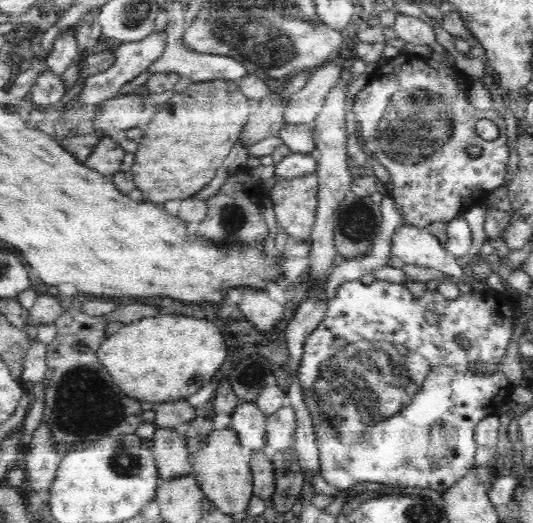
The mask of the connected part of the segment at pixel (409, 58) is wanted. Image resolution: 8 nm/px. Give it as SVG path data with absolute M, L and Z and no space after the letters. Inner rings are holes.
M401 52L398 56L386 62L382 62L371 76L369 83L354 97L352 111L356 115L355 121L361 124L359 134L361 134L361 137L365 140L365 151L372 153L372 155L379 160L381 165L386 167L389 171L391 178L388 192L393 196L395 206L402 211L404 224L417 228L425 228L435 221L450 222L457 214L464 213L469 207L484 202L487 200L487 196L490 192L499 186L503 186L506 173L505 167L507 167L510 153L507 143L506 123L504 122L504 118L501 118L493 108L483 110L476 109L471 102L469 102L467 84L467 76L461 70L458 70L457 67L445 67L439 70L433 69L424 62L419 54ZM401 89L433 91L439 94L439 97L443 97L445 105L451 109L451 113L453 114L453 133L451 133L448 142L445 143L439 151L432 153L427 159L416 164L399 163L391 159L391 157L383 153L383 149L381 149L381 145L379 145L379 131L377 131L379 121L383 119L383 115L385 115L385 111L387 111L387 105L389 105L389 101L391 101L391 95L393 95L395 91L401 91ZM479 119L490 119L493 121L499 129L499 136L492 141L481 138L475 130L475 125L477 125ZM473 145L481 148L481 155L479 155L479 157L473 158L473 156L467 154L467 147L473 147Z

